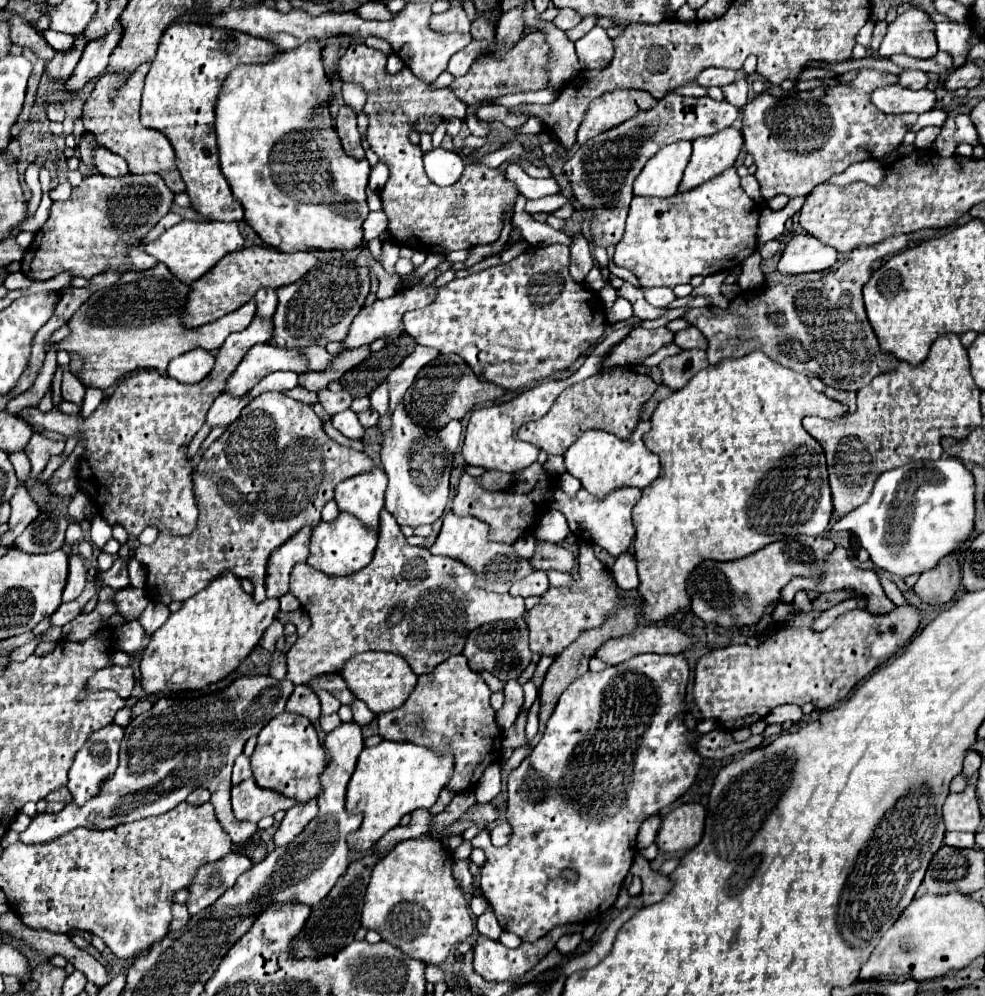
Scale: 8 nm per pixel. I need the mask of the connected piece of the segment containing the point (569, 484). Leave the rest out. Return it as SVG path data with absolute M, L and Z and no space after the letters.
M568 472L560 476L558 484L560 484L560 488L562 488L566 494L576 494L576 492L582 488L581 482L576 480L576 478L572 478Z

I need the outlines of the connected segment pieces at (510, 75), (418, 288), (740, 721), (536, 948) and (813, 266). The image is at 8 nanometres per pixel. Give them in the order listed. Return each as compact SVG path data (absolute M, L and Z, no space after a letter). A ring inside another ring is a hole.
M534 30L524 40L520 40L512 50L508 50L508 56L504 56L504 60L496 60L492 54L484 56L484 60L474 60L468 74L454 78L450 88L466 104L482 104L488 100L492 102L506 94L542 90L542 88L548 88L548 82L550 82L548 62L550 62L550 46L546 42L546 34L540 30Z
M416 284L416 286L406 286L402 288L400 292L396 292L392 298L384 298L384 300L376 300L374 304L370 306L364 306L358 316L354 318L354 322L350 324L350 330L348 330L348 336L344 338L342 342L342 348L338 350L338 354L346 352L346 350L354 350L354 348L360 348L364 344L372 344L374 340L378 338L386 338L386 342L392 342L396 340L398 336L404 334L404 324L402 324L402 316L408 312L408 310L416 310L416 308L424 308L428 304L432 304L436 298L436 286L422 286L422 284Z
M898 606L894 612L884 616L868 614L868 610L852 610L834 620L834 624L822 632L812 632L808 624L810 614L796 614L794 628L780 628L758 638L758 646L750 648L747 644L717 648L698 660L694 678L694 700L702 712L702 718L714 718L726 730L740 728L764 718L772 708L782 704L806 704L812 702L816 708L828 708L844 700L850 690L864 680L872 670L884 664L900 648L904 648L920 624L920 612L914 606Z
M572 924L568 926L558 926L554 930L550 930L546 936L542 936L540 940L536 940L534 944L532 942L522 942L518 948L510 950L506 946L502 946L500 942L494 942L494 940L488 940L484 936L478 936L478 944L474 948L474 970L484 978L484 980L516 980L520 976L524 976L526 972L530 972L558 942L560 936L564 936L568 930L574 930Z
M810 234L794 236L776 266L776 272L782 276L796 276L806 272L822 272L836 264L838 252L834 248L828 248L820 240L812 238Z

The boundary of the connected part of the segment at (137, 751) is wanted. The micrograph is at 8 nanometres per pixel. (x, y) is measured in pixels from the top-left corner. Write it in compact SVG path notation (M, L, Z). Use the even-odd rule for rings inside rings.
M254 676L254 678L238 678L236 682L232 682L226 690L202 696L202 698L194 698L194 700L172 700L172 698L160 698L152 710L140 714L136 720L132 720L126 726L126 734L120 746L120 766L116 770L116 774L104 784L102 792L98 796L94 796L92 800L88 800L84 806L76 806L74 802L66 804L66 808L62 812L56 814L38 814L32 818L30 826L20 834L20 840L24 844L40 844L40 842L48 842L54 840L74 828L92 828L92 830L108 830L108 828L116 828L120 824L126 822L134 822L134 820L142 820L142 818L150 818L150 816L160 816L164 812L168 812L172 806L176 806L178 802L184 802L186 796L194 790L194 788L206 788L212 794L212 804L216 808L216 816L222 824L222 828L230 834L234 844L244 844L252 838L252 834L258 831L257 824L248 821L236 820L236 816L232 814L232 806L230 806L230 772L234 766L234 760L242 754L242 748L246 744L246 740L250 736L258 736L258 732L266 726L266 722L270 722L274 716L284 712L284 706L290 698L290 694L294 692L294 684L290 680L276 680L272 676Z

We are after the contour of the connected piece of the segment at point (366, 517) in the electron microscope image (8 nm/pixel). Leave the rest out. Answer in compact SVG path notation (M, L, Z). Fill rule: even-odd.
M378 466L368 474L358 474L336 486L336 504L340 512L348 512L364 522L368 530L378 528L378 514L384 508L386 474Z

